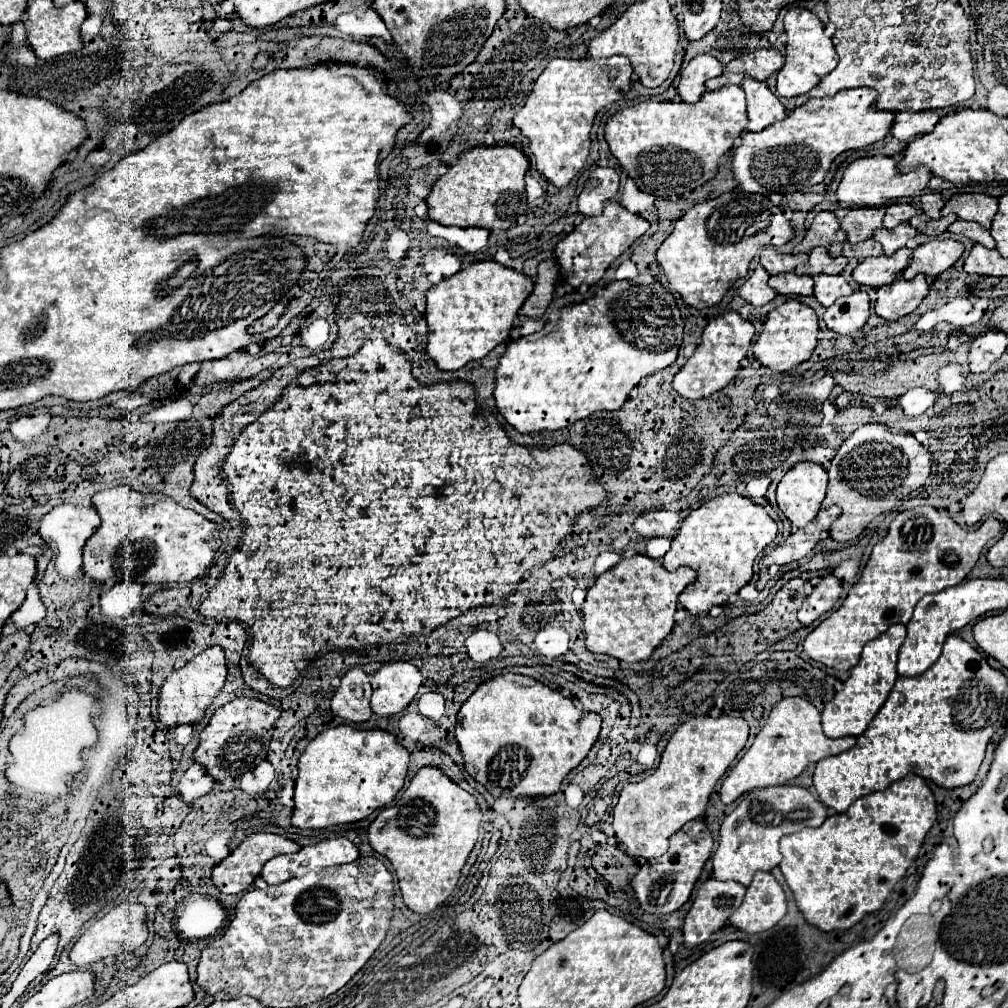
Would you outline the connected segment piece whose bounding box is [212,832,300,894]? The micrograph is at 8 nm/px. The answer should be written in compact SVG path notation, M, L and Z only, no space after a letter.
M254 832L250 836L246 836L242 840L242 844L238 848L234 848L220 864L214 866L212 870L212 882L214 886L224 892L224 894L238 894L238 892L244 892L252 882L254 878L260 874L262 866L278 856L278 854L290 854L290 852L298 852L300 846L284 836L278 836L278 834L268 834L268 832Z

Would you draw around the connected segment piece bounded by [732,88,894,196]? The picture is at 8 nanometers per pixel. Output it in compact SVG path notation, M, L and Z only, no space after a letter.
M852 88L852 90L840 90L832 98L810 98L806 104L798 106L788 114L784 120L774 122L772 126L764 128L762 132L742 132L740 144L734 148L732 154L732 174L738 186L744 192L756 192L756 194L786 194L786 192L798 192L804 188L810 188L814 184L820 184L826 176L826 170L830 168L832 160L844 152L844 150L856 150L864 148L868 144L874 144L882 140L890 126L894 112L880 112L872 110L870 104L876 100L876 92L870 88Z

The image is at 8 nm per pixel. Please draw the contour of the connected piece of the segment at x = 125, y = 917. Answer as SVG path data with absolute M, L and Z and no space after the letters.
M122 902L116 908L112 908L106 916L92 922L92 926L72 946L70 960L76 966L86 968L106 956L120 956L124 952L134 952L136 948L140 948L146 942L146 938L148 938L148 926L146 926L144 906L136 904L136 902Z

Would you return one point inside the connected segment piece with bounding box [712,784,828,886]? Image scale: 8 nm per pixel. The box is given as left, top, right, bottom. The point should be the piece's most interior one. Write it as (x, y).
(749, 837)

